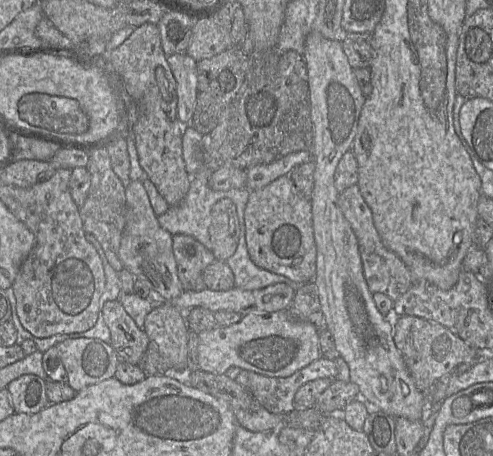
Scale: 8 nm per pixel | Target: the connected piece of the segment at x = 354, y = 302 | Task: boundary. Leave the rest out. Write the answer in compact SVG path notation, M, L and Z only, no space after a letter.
M311 31L305 38L302 56L308 76L313 123L311 153L315 162L314 187L310 198L316 244L316 274L313 283L316 285L324 315L324 327L332 334L337 351L349 367L350 381L359 387L359 396L365 403L371 408L378 408L395 418L421 420L425 416L426 394L416 387L403 356L394 343L393 319L384 316L376 307L373 293L369 290L364 277L357 238L350 223L337 205L340 193L334 185L335 171L342 156L351 150L366 97L357 83L341 41L327 39L319 32Z

